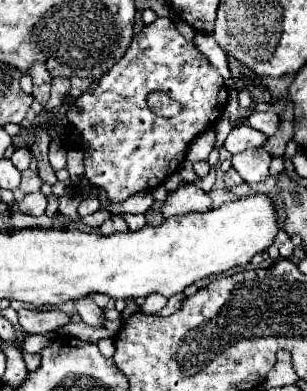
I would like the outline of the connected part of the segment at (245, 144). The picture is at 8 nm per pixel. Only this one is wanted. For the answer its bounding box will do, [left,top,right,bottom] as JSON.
[225,124,267,154]

